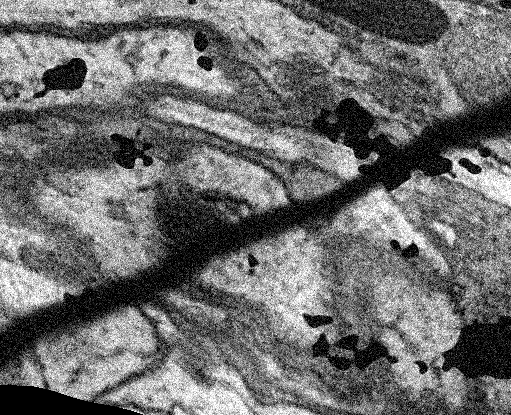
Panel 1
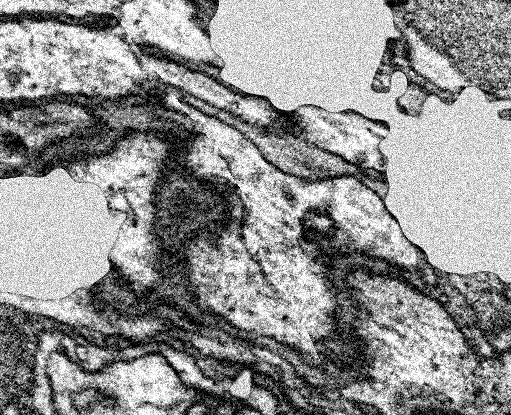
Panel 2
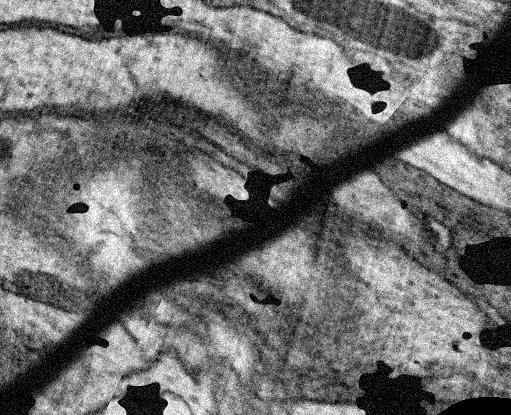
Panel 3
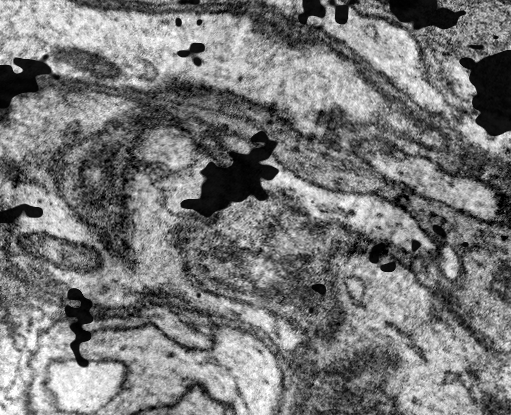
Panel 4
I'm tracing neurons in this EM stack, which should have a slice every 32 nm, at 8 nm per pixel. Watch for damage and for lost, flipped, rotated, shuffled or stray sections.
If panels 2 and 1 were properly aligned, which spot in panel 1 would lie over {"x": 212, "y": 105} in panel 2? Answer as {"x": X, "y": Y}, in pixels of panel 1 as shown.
{"x": 238, "y": 143}

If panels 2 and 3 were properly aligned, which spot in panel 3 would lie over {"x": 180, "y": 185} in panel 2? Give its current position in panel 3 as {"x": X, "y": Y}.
{"x": 177, "y": 205}

